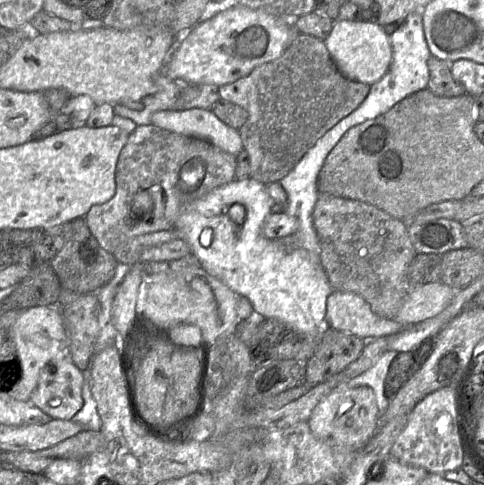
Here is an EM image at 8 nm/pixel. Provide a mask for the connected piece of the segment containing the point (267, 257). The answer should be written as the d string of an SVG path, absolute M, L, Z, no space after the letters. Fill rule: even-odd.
M253 178L235 179L210 191L205 197L181 208L174 230L190 246L200 265L237 294L220 294L220 304L236 306L237 296L247 298L263 318L281 322L286 330L305 337L319 337L331 329L326 321L327 298L333 291L323 267L314 264L299 248L286 250L279 241L263 236L262 226L273 212L273 200L267 186Z

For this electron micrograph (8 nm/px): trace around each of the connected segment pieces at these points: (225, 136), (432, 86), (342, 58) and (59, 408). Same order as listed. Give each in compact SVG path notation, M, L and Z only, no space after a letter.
M163 110L152 115L151 124L180 135L204 139L237 156L244 147L239 130L229 127L211 110Z
M435 56L428 60L429 83L427 89L441 97L457 97L466 94L462 84L457 82L450 71L450 64Z
M335 20L324 42L338 69L346 77L370 86L387 73L392 61L389 35L377 22Z
M67 352L52 358L40 371L29 401L52 419L72 420L83 406L84 373L68 357Z

